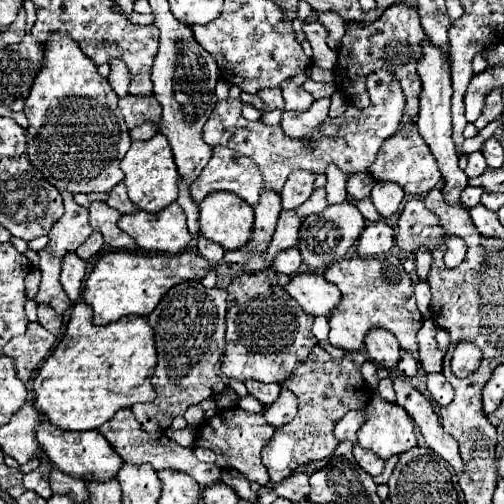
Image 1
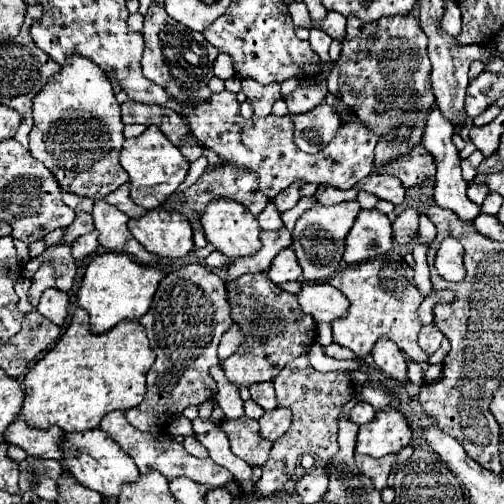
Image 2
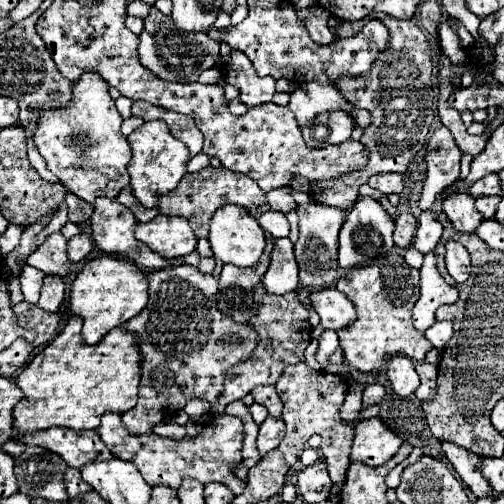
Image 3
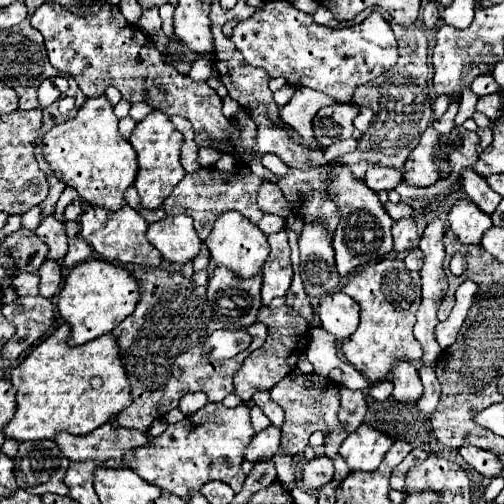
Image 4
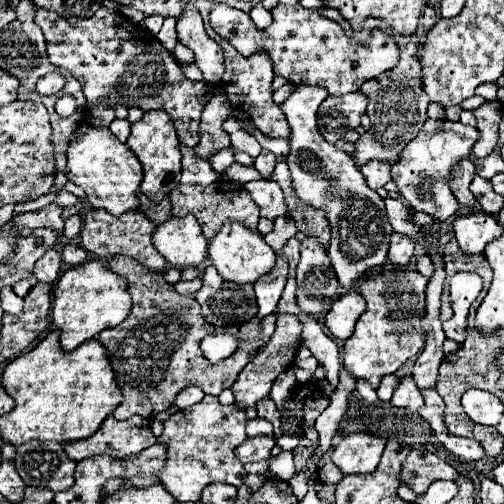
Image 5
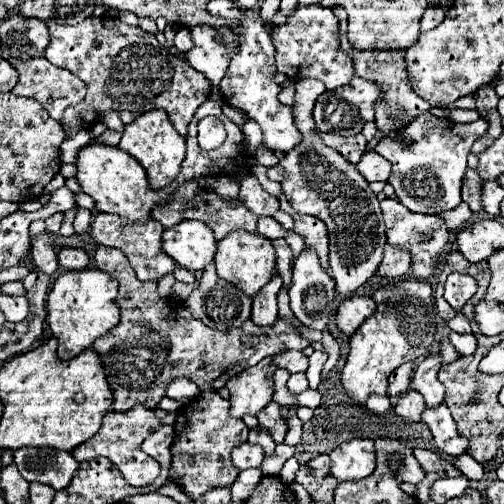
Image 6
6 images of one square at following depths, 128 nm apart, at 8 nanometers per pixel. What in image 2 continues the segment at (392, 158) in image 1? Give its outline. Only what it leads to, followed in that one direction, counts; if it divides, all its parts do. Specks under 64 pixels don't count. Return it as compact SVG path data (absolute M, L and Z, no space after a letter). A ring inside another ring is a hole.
M418 144L400 160L392 160L384 168L380 168L380 174L396 176L406 188L410 188L422 180L432 180L436 174L436 164L434 158L424 150L424 146Z

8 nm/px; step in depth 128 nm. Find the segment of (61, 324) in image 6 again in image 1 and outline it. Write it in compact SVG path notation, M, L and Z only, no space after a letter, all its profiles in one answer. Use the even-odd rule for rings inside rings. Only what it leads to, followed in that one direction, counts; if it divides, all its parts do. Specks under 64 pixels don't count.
M188 248L188 252L176 256L168 254L146 256L142 252L108 252L96 262L94 270L86 278L84 302L94 310L94 324L98 326L112 324L128 314L148 316L156 308L164 292L168 292L168 288L172 288L182 280L202 280L206 268L208 262L194 248Z

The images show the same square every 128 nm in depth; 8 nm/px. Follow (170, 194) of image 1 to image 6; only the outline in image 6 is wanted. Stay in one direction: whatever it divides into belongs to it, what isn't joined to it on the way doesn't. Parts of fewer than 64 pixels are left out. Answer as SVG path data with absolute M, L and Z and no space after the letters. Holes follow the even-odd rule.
M164 110L144 112L132 124L126 124L118 146L130 156L134 156L146 168L150 186L154 190L164 188L176 178L176 172L180 172L180 164L186 156L186 138L176 132L176 128L170 124L168 114Z

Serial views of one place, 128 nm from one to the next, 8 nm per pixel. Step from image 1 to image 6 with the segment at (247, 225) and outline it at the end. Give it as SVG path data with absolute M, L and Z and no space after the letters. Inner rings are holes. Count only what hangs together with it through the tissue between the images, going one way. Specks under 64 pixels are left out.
M244 230L230 232L224 240L218 242L214 264L220 278L236 284L236 288L240 288L250 298L254 298L260 292L260 288L268 284L268 280L276 274L276 258L272 242L260 234L250 234Z

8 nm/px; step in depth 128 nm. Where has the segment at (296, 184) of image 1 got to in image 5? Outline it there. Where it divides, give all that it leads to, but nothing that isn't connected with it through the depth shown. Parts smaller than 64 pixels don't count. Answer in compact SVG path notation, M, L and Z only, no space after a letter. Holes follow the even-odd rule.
M262 178L262 180L256 180L256 182L244 184L244 188L252 196L252 200L258 204L264 218L274 220L274 218L286 214L284 196L282 196L282 190L276 182Z

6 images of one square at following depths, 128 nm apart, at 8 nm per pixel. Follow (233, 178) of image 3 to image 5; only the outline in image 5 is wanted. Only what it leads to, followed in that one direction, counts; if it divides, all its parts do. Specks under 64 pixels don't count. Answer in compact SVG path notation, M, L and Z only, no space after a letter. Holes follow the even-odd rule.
M218 180L216 184L210 184L210 186L176 186L172 192L170 192L170 200L172 200L172 214L182 218L182 216L196 216L198 224L202 226L202 232L204 236L208 236L208 240L212 240L216 236L216 232L220 230L220 226L224 226L226 220L236 220L236 222L242 222L246 228L252 228L256 230L256 224L258 224L258 218L260 218L260 210L256 208L254 200L248 196L248 192L244 188L234 188L234 190L228 190L228 188L222 188L222 186L238 186L238 184L228 184L226 180Z

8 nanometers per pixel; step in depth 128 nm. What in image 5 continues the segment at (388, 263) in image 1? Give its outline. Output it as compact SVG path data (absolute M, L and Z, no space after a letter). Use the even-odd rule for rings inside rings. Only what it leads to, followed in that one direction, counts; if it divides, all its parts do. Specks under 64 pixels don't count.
M404 268L384 270L384 274L362 282L358 292L366 300L368 308L358 318L354 334L344 344L344 368L352 378L368 380L372 388L378 388L382 376L396 372L406 360L424 350L420 320L424 318L426 308L426 284L428 278Z

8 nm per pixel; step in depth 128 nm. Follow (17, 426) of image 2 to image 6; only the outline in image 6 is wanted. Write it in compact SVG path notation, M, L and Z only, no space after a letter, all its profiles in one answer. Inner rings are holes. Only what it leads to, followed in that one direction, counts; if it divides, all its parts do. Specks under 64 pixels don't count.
M138 404L136 408L130 408L128 412L108 412L104 416L100 432L96 436L92 436L92 440L86 440L84 444L80 444L80 448L76 448L72 452L72 456L78 462L86 462L86 460L104 456L118 466L118 470L122 472L122 476L128 480L130 486L152 484L152 480L160 474L160 464L154 458L150 458L148 454L144 454L140 450L140 444L146 436L156 432L156 428L160 428L160 426L162 426L162 422L156 418L154 410L144 408L144 404Z

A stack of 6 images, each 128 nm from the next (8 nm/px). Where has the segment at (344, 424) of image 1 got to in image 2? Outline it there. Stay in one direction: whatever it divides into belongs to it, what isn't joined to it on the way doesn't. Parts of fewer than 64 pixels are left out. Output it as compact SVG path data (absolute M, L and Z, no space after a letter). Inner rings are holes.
M358 402L358 404L354 406L354 410L350 412L350 420L356 422L356 424L364 424L364 422L370 422L370 420L374 418L374 414L376 414L376 410L374 410L372 404L368 404L368 402Z

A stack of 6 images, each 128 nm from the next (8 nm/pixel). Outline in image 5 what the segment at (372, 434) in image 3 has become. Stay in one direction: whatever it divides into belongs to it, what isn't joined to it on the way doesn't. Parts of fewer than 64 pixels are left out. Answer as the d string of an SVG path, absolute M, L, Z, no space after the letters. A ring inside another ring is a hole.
M364 432L348 434L334 448L330 458L342 470L342 474L370 474L380 462L384 444L384 440Z

